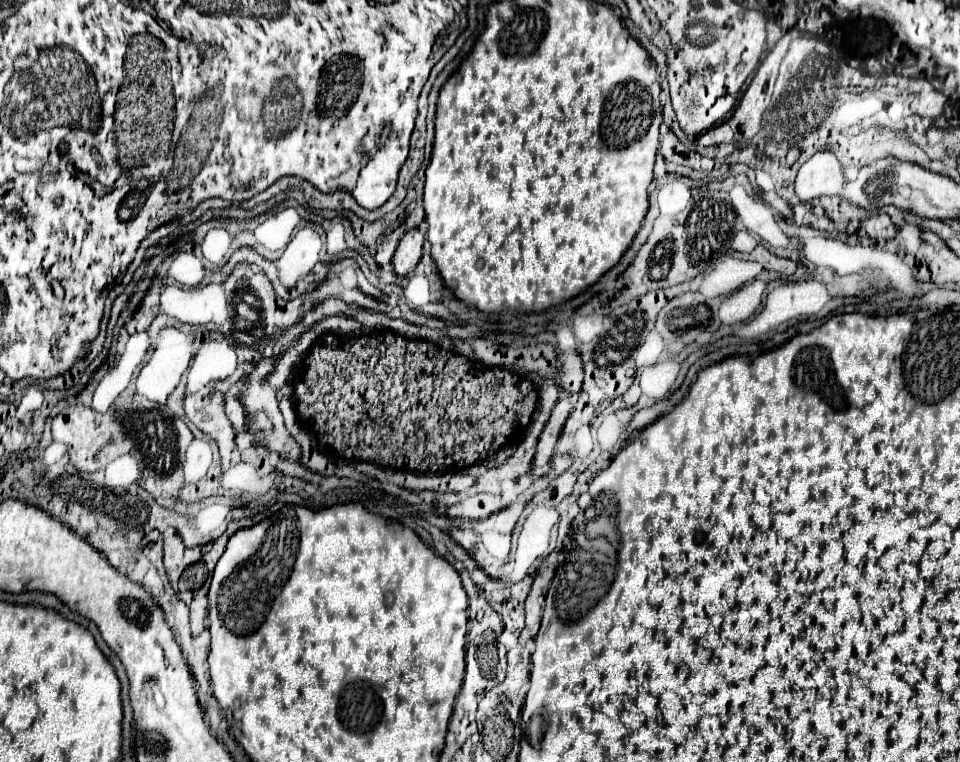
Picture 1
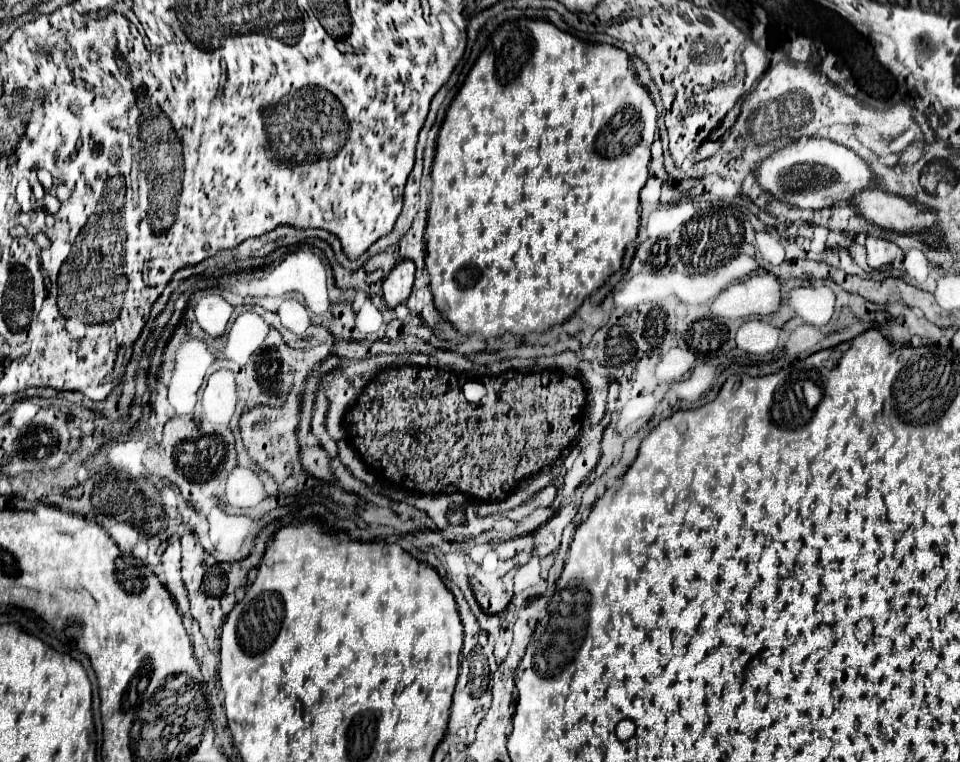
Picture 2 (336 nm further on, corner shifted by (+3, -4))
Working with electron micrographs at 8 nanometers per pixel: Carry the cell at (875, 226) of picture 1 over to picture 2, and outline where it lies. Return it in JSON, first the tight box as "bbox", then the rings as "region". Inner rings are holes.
{"bbox":[864,237,898,269],"region":[[[868,237],[864,247],[866,247],[866,253],[868,253],[868,257],[866,257],[868,265],[872,269],[880,269],[880,267],[890,265],[896,259],[896,253],[898,253],[896,243],[886,241],[886,239],[876,239],[876,237]]]}

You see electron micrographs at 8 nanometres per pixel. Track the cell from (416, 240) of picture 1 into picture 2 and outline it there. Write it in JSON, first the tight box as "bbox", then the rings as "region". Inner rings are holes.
{"bbox":[382,259,416,309],"region":[[[404,259],[388,273],[388,277],[382,283],[382,291],[384,291],[382,297],[384,297],[386,307],[394,309],[406,303],[406,299],[410,297],[412,285],[414,285],[414,271],[416,271],[414,263]]]}

